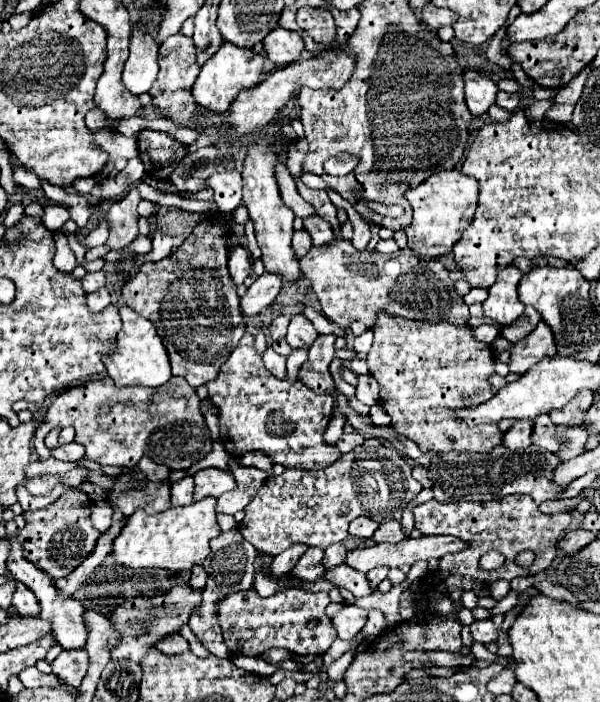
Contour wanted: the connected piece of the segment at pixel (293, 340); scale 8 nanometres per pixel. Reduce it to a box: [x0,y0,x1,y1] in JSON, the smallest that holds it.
[286,315,318,347]

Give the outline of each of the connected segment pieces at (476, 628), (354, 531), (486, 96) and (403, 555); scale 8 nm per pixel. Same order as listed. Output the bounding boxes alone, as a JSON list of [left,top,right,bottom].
[[470,619,496,643],[350,517,378,539],[464,69,498,115],[346,535,468,573]]

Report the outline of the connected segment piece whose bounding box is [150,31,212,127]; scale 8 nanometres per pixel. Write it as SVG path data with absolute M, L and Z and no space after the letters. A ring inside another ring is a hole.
M182 31L168 37L160 45L158 63L160 63L160 73L158 73L156 83L150 89L154 111L160 113L164 119L172 119L180 127L198 125L200 121L208 119L212 113L204 111L204 107L196 107L196 101L192 99L192 85L194 85L198 71L200 71L200 67L196 63L196 45L194 45L192 37L186 37Z

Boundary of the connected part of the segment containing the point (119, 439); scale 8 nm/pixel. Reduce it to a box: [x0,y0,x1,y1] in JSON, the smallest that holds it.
[38,377,214,469]

